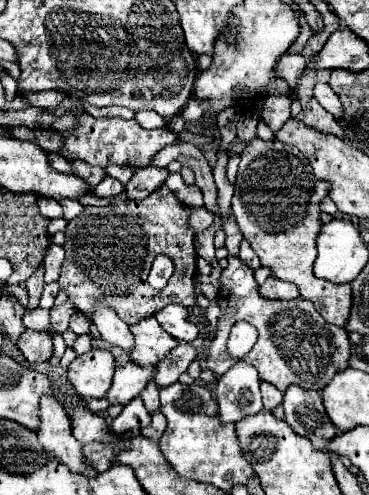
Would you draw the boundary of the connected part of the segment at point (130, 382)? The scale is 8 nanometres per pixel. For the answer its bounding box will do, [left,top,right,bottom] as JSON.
[106,361,156,405]

